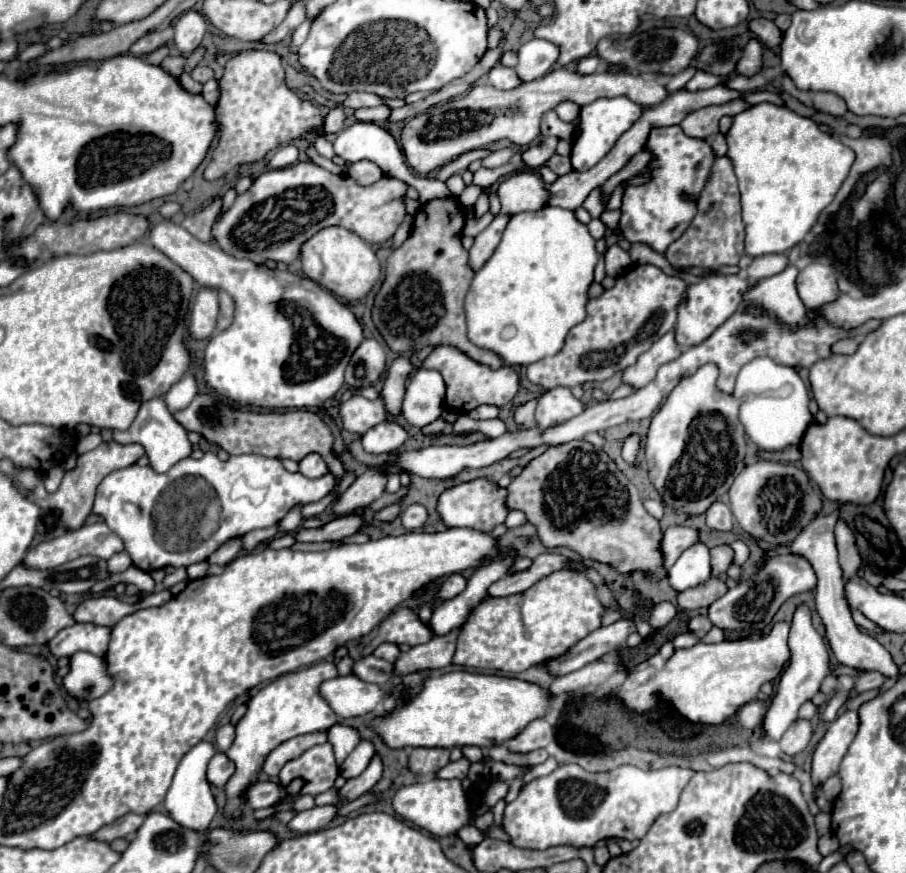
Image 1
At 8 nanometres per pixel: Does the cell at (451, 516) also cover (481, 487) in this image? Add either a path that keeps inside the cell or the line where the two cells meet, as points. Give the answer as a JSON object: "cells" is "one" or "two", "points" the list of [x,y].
{"cells":"one","points":[[464,500]]}

